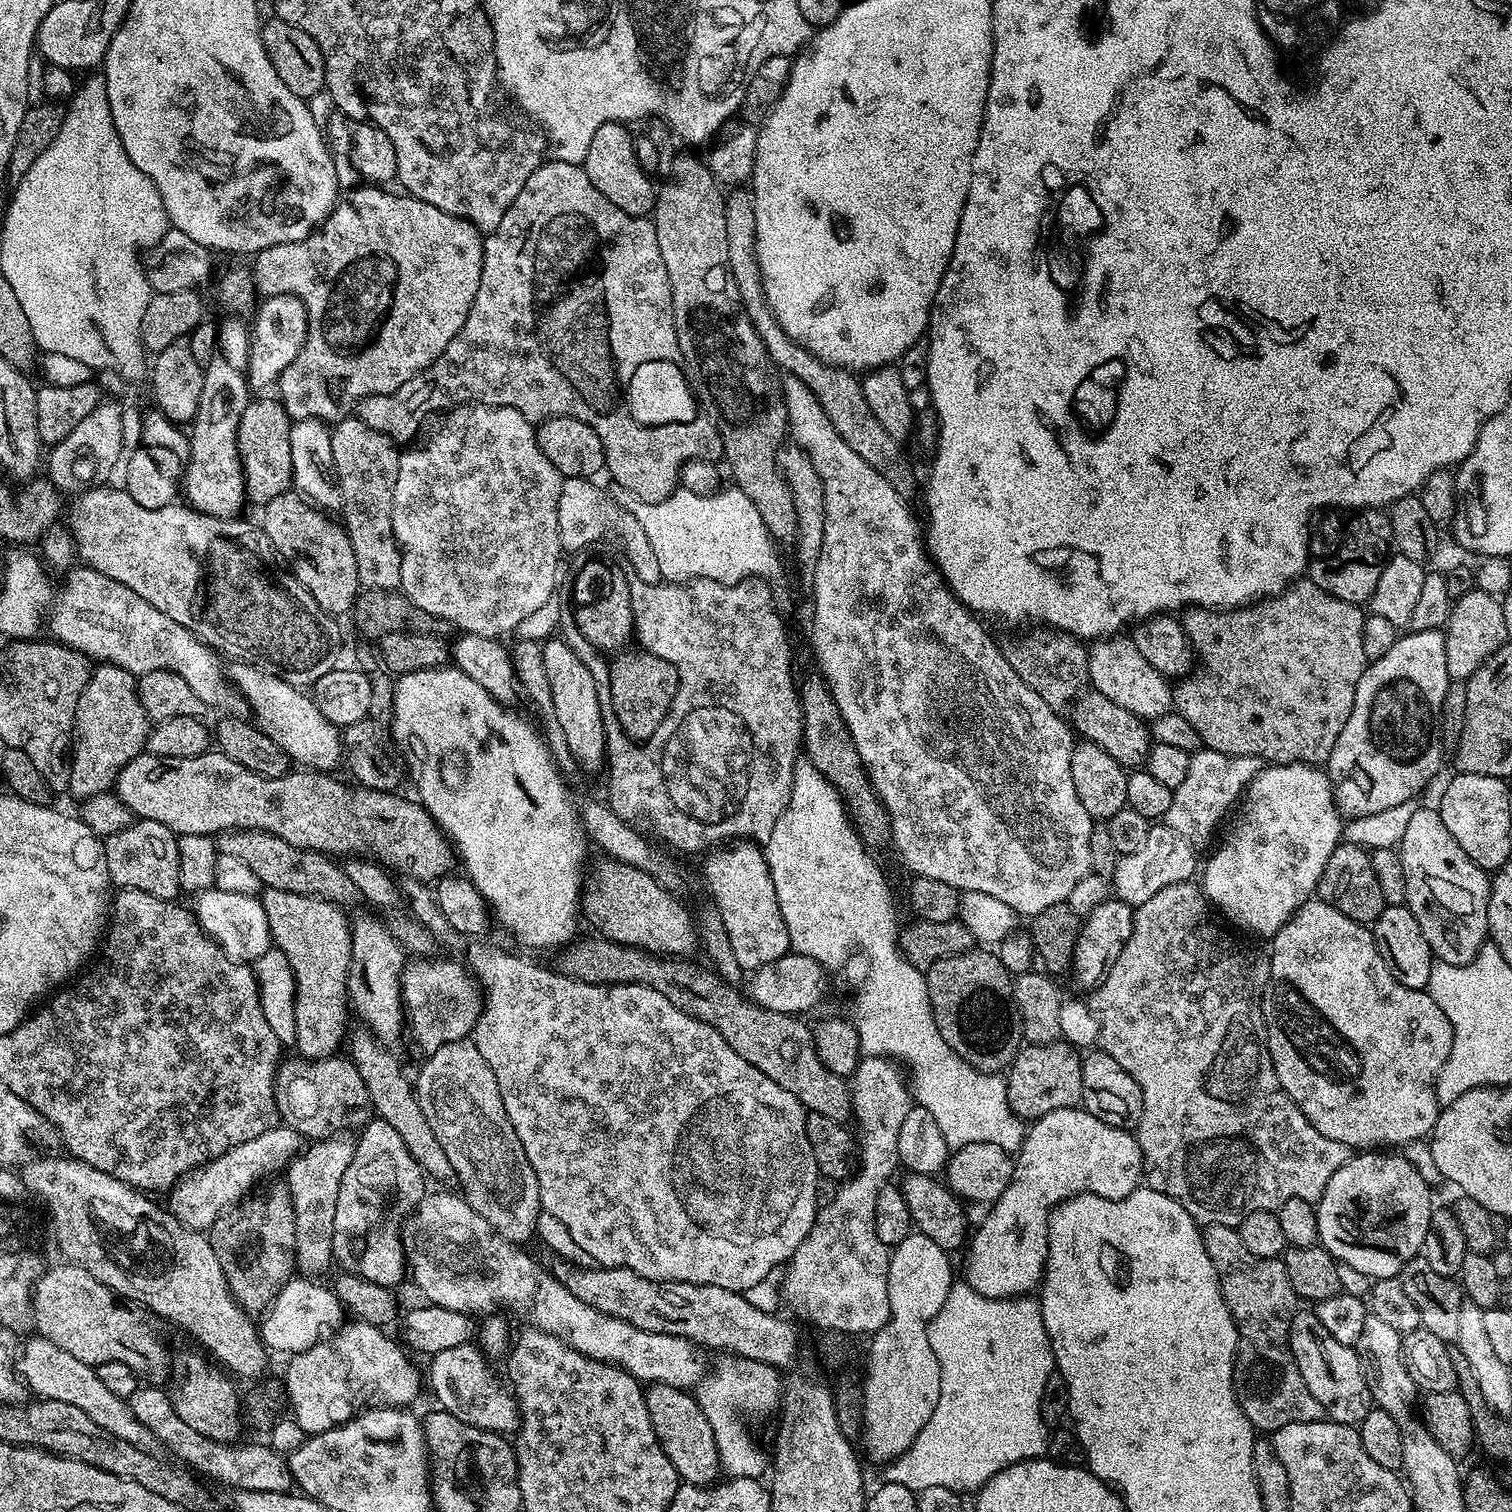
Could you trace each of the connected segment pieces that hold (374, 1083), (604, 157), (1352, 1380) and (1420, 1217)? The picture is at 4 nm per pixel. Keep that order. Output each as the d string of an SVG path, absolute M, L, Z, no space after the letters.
M363 1026L357 1028L349 1033L346 1048L349 1048L348 1056L358 1068L367 1086L371 1109L379 1119L390 1123L390 1126L398 1131L402 1142L405 1142L407 1149L410 1150L411 1156L431 1181L432 1179L440 1182L453 1181L455 1179L453 1167L450 1160L446 1158L441 1144L437 1142L434 1132L430 1130L425 1115L421 1112L411 1079L406 1078L397 1058L391 1053L391 1049L383 1045L369 1029Z
M617 122L598 126L598 134L594 134L590 141L590 150L586 150L586 158L582 165L584 172L618 206L618 210L626 210L631 216L647 217L656 207L657 189L652 188L653 177L638 166L636 157L636 145L633 133L628 133L623 123Z
M1297 1310L1292 1315L1288 1341L1294 1362L1298 1366L1298 1374L1302 1374L1306 1390L1310 1390L1310 1394L1314 1394L1316 1401L1322 1405L1325 1417L1339 1424L1360 1425L1374 1405L1370 1386L1364 1377L1364 1367L1355 1347L1337 1342L1328 1333L1326 1326L1318 1322L1315 1311L1312 1310Z
M1364 1150L1353 1155L1342 1166L1342 1170L1330 1178L1322 1198L1316 1204L1320 1247L1326 1249L1337 1262L1352 1266L1358 1270L1358 1274L1366 1274L1373 1280L1399 1277L1406 1262L1420 1255L1434 1207L1433 1189L1422 1180L1422 1175L1404 1155L1392 1154L1388 1150Z

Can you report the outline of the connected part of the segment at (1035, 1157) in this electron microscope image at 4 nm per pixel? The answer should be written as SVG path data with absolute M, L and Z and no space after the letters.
M1080 1106L1054 1110L1050 1114L1041 1116L1039 1120L1035 1121L1035 1123L1027 1129L1024 1142L1015 1153L1010 1182L1002 1190L1000 1197L991 1201L989 1208L992 1209L985 1214L984 1221L982 1221L977 1228L975 1225L974 1231L967 1241L966 1253L968 1252L968 1257L964 1260L964 1268L968 1271L966 1282L978 1294L982 1294L986 1298L994 1298L995 1300L1011 1300L1017 1296L1026 1296L1035 1293L1044 1279L1044 1265L1048 1262L1048 1220L1052 1217L1052 1210L1058 1207L1063 1200L1069 1200L1072 1196L1080 1196L1083 1192L1089 1192L1100 1198L1121 1200L1129 1196L1136 1188L1141 1187L1143 1174L1144 1159L1142 1158L1142 1150L1140 1149L1139 1142L1136 1141L1135 1135L1133 1135L1131 1131L1104 1124L1098 1118L1094 1118L1090 1115L1089 1112L1085 1112L1083 1107Z

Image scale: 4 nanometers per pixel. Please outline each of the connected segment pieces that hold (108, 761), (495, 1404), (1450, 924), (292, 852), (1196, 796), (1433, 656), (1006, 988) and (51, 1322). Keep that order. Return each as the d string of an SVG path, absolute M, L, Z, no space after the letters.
M97 663L92 669L92 677L86 682L86 690L82 690L82 698L78 698L74 747L70 752L72 773L67 791L73 792L77 796L76 800L80 802L92 795L109 791L115 785L124 767L145 751L149 731L150 721L140 701L137 677L117 664Z
M475 1343L454 1346L450 1350L442 1350L442 1354L431 1357L428 1368L428 1380L432 1383L432 1392L441 1409L454 1418L466 1422L475 1428L487 1432L512 1434L520 1426L520 1409L507 1387L492 1373L489 1359L480 1351Z
M1417 807L1406 825L1406 834L1402 834L1398 851L1402 858L1402 870L1406 870L1406 907L1418 918L1422 934L1432 948L1433 957L1442 964L1469 964L1478 954L1478 950L1489 939L1488 935L1488 890L1489 873L1479 868L1454 842L1454 834L1446 830L1439 811L1435 807Z
M241 828L235 832L221 832L218 836L220 852L234 854L245 866L250 866L254 874L258 874L264 888L286 890L290 894L306 894L317 896L323 900L332 900L335 904L349 906L358 900L354 882L345 874L338 863L332 864L333 857L323 852L311 852L298 846L290 846L290 842L282 842L269 832L259 832L249 828Z
M1206 747L1193 751L1182 786L1172 789L1172 801L1162 817L1163 823L1182 834L1193 846L1206 843L1211 838L1216 823L1229 815L1228 807L1232 803L1233 807L1241 799L1244 789L1260 773L1261 767L1259 756L1231 756Z
M1430 629L1409 631L1407 635L1401 635L1382 658L1371 661L1364 669L1358 690L1354 690L1354 710L1350 710L1350 718L1346 718L1346 726L1342 726L1342 734L1338 734L1338 742L1334 742L1334 750L1326 765L1336 806L1348 818L1379 814L1381 810L1390 810L1390 806L1402 806L1402 802L1416 800L1440 768L1442 698L1446 698L1450 683L1444 632Z
M973 950L954 954L950 958L938 958L934 966L926 969L926 975L934 1022L946 1046L950 1046L954 1054L961 1056L966 1063L980 1072L1003 1073L1022 1047L1022 1033L1014 998L1014 976L1006 970L1006 966L1002 966L999 955L992 950Z
M69 1262L61 1263L53 1268L51 1265L45 1270L32 1289L35 1331L58 1346L59 1350L66 1350L67 1354L81 1362L93 1366L106 1362L123 1362L125 1366L130 1366L130 1370L136 1372L137 1377L153 1376L156 1379L153 1381L160 1382L168 1372L168 1352L164 1349L159 1334L135 1312L135 1307L125 1303L82 1266Z

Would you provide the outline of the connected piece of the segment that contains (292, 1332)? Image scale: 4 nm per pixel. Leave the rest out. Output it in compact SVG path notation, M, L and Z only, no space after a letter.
M291 1278L286 1282L278 1294L268 1305L259 1321L260 1338L264 1342L264 1347L276 1352L288 1352L295 1354L305 1352L310 1346L314 1346L318 1341L325 1339L326 1334L341 1327L346 1316L340 1299L328 1287L322 1284L315 1284L312 1278Z

